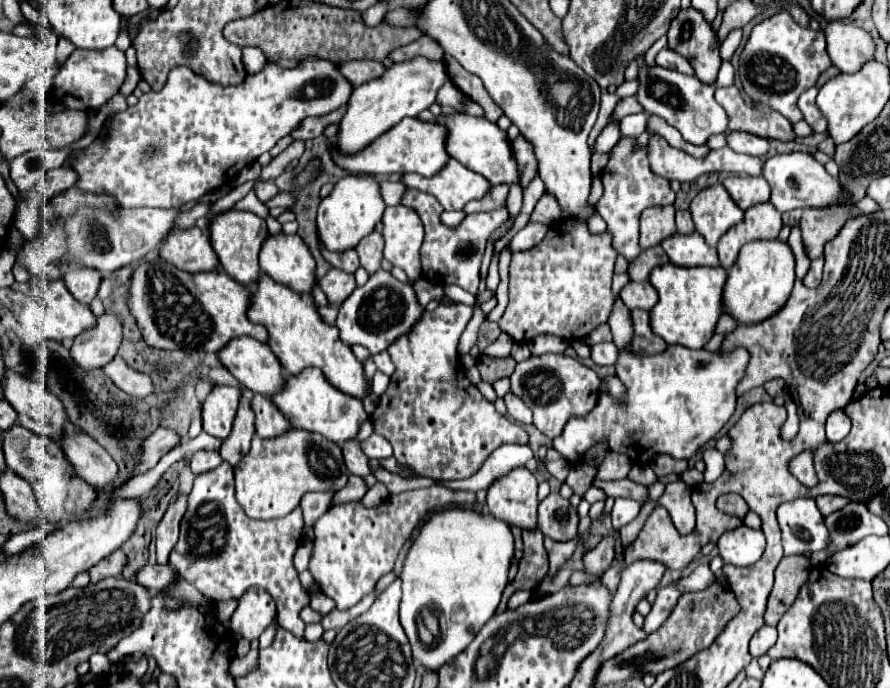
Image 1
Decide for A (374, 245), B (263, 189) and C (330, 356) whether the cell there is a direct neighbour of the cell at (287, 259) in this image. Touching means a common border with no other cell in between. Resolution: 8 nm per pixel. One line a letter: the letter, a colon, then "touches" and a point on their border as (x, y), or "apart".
A: apart
B: apart
C: touches (284, 284)

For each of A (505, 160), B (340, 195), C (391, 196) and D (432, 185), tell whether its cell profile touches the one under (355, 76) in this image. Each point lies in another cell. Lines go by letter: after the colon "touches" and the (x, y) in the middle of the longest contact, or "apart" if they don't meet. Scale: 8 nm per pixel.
A: apart
B: apart
C: apart
D: apart

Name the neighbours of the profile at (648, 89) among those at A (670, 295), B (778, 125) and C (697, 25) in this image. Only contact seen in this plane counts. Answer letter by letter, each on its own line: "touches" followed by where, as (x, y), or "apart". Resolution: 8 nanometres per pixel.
A: apart
B: touches (721, 104)
C: touches (715, 79)

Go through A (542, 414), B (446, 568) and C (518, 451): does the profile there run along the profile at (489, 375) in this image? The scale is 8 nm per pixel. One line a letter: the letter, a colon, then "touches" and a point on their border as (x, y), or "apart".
A: touches (513, 369)
B: apart
C: apart

